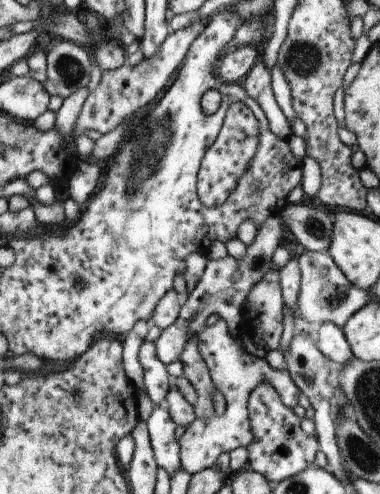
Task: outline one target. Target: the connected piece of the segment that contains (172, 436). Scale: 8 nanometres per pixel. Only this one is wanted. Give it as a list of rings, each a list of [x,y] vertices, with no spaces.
[[[157,406],[149,418],[149,434],[155,460],[159,468],[163,468],[169,478],[177,478],[183,474],[181,460],[181,440],[177,440],[177,424],[171,418],[167,406]]]

